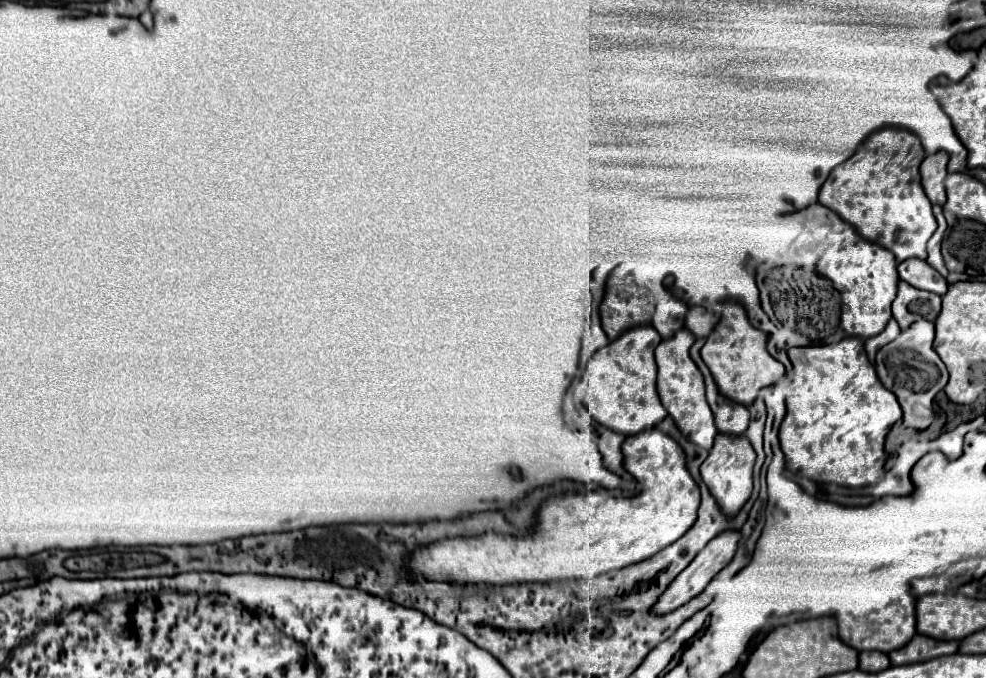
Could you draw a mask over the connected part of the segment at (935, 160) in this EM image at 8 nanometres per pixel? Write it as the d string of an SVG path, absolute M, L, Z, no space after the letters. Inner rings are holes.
M937 151L933 155L927 155L921 163L921 183L923 189L933 205L945 205L945 177L947 177L947 163L949 163L949 153Z

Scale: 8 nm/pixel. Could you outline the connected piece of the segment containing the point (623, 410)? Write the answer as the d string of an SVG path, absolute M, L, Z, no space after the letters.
M639 325L609 341L587 361L580 382L587 385L585 407L597 423L617 433L633 435L665 419L667 411L657 395L657 365L653 357L659 341L661 335L653 325Z

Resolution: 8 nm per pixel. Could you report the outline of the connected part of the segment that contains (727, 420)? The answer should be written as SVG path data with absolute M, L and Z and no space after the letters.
M697 339L691 347L691 359L697 363L697 367L701 369L703 377L705 377L705 391L707 391L707 403L715 415L715 425L721 433L729 433L729 435L741 435L747 425L749 425L749 411L747 407L731 401L729 397L721 395L717 389L717 383L713 381L707 365L703 363L699 349L703 347L705 339Z

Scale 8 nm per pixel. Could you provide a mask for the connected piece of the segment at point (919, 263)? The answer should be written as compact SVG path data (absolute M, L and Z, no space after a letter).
M909 259L899 263L899 277L903 281L907 281L909 285L923 289L923 291L931 291L937 295L945 295L947 293L947 281L945 277L941 277L927 261L923 259Z

